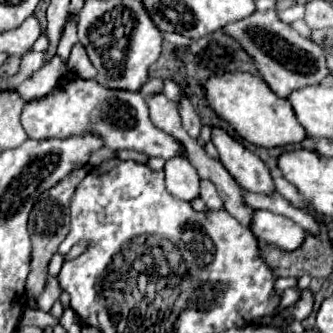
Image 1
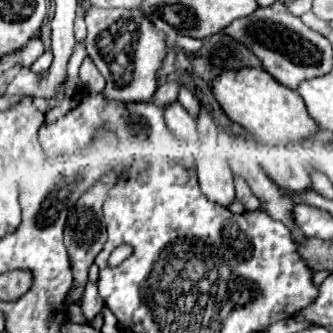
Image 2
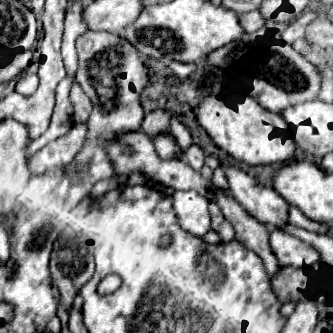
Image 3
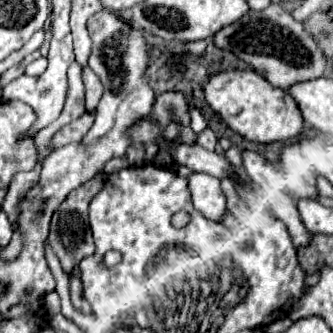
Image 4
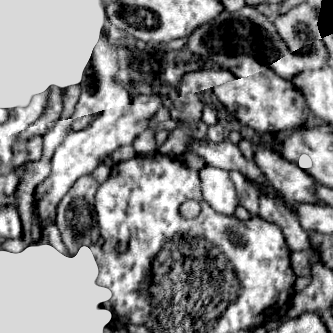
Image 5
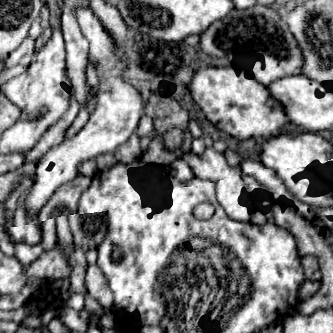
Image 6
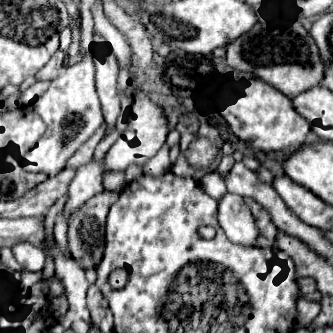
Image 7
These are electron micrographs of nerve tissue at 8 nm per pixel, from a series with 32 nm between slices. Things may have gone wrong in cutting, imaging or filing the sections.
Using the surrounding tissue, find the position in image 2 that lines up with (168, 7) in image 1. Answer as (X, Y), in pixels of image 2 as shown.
(173, 11)

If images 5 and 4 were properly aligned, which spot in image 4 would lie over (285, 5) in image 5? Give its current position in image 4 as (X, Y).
(307, 4)

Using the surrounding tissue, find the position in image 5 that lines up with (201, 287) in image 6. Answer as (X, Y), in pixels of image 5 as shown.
(188, 285)

